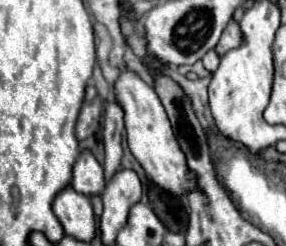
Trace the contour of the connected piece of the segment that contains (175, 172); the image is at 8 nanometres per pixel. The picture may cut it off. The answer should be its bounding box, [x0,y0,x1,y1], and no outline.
[115,71,199,199]

